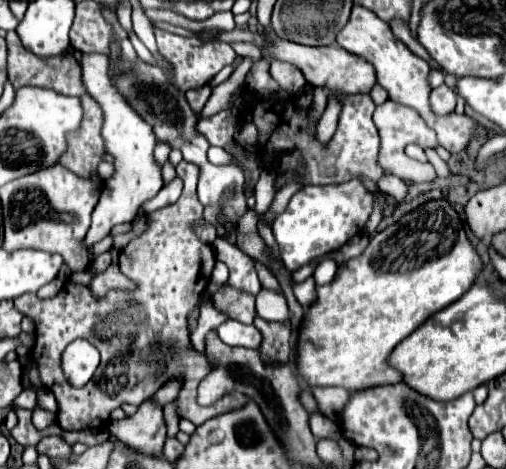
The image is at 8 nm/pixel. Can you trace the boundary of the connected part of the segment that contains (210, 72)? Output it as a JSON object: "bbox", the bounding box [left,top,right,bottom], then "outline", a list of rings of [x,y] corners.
{"bbox":[154,26,236,92],"outline":[[[154,26],[154,34],[156,34],[156,42],[158,42],[158,50],[164,54],[164,58],[172,64],[174,68],[174,82],[182,92],[194,90],[194,88],[202,88],[204,84],[208,84],[226,64],[232,64],[232,60],[236,58],[234,48],[228,42],[218,42],[218,44],[202,44],[202,40],[198,38],[184,38],[172,32],[166,32],[158,26]]]}

